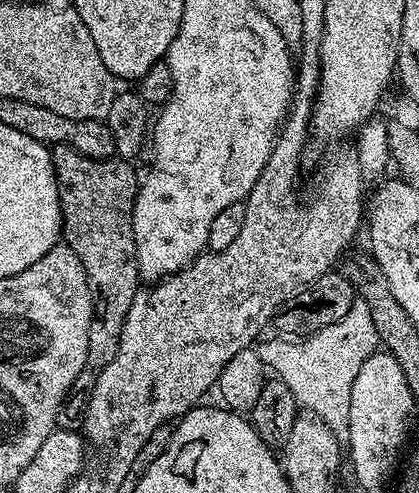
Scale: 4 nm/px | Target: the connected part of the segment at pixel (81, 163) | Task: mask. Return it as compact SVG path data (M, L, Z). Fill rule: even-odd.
M54 145L50 152L59 186L59 208L63 211L61 235L83 262L82 271L87 275L95 301L87 364L85 369L81 369L73 388L74 394L65 407L66 414L79 417L87 410L88 392L95 386L95 378L117 353L129 305L133 305L133 297L141 289L133 237L133 209L141 179L135 176L132 164L120 157L90 159L65 145Z

